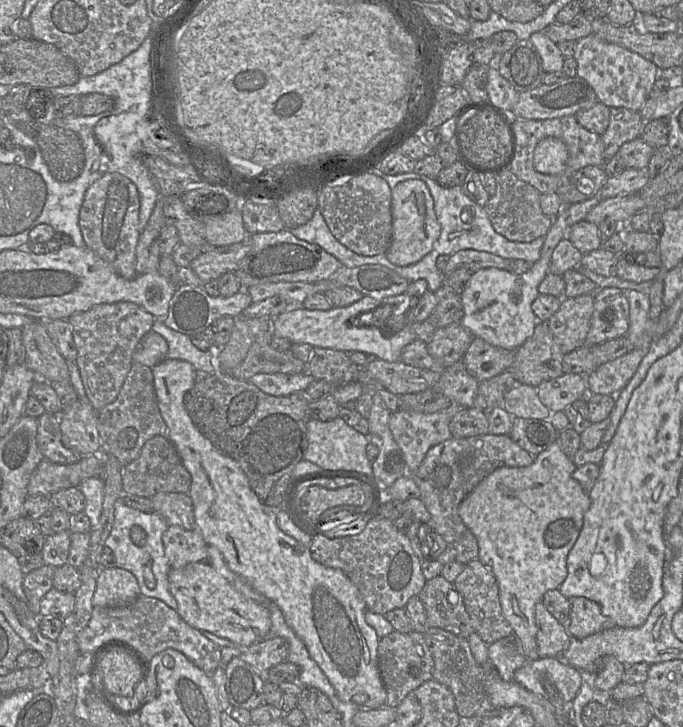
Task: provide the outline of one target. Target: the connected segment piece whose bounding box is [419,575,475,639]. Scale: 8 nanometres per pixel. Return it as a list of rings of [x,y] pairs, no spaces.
[[[443,576],[426,581],[419,598],[430,627],[440,628],[466,639],[475,633],[461,594]]]

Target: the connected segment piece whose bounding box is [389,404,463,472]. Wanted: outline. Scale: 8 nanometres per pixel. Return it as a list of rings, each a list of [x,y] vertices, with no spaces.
[[[451,404],[446,409],[429,414],[401,409],[391,413],[389,427],[402,451],[407,472],[414,472],[421,465],[430,448],[452,437],[449,424],[462,408],[458,404]]]

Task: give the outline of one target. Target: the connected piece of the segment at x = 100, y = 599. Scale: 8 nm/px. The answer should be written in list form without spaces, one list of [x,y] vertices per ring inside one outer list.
[[[114,567],[99,572],[93,596],[94,607],[124,607],[141,596],[136,577],[129,571]]]

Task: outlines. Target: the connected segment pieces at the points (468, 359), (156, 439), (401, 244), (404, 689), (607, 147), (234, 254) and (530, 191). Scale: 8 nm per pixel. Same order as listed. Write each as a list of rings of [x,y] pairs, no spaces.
[[[474,337],[462,362],[467,372],[481,382],[509,370],[514,361],[514,352]]]
[[[154,436],[141,449],[140,455],[123,468],[122,486],[125,494],[152,497],[158,493],[187,493],[191,487],[191,475],[173,443],[164,436]]]
[[[408,179],[391,190],[392,241],[386,257],[397,266],[408,266],[428,254],[440,235],[440,224],[434,212],[433,199],[425,182]]]
[[[393,630],[379,640],[377,654],[379,673],[387,693],[384,707],[396,708],[410,692],[432,679],[434,660],[422,633]]]
[[[624,107],[610,108],[609,126],[601,135],[606,159],[617,154],[624,143],[640,137],[645,122],[639,111]]]
[[[249,237],[239,243],[210,247],[191,262],[190,268],[203,282],[207,283],[219,279],[227,272],[235,272],[249,250]]]
[[[509,168],[496,175],[496,191],[484,205],[493,229],[510,241],[532,242],[544,237],[552,223],[541,209],[541,193],[529,183],[520,180]]]

